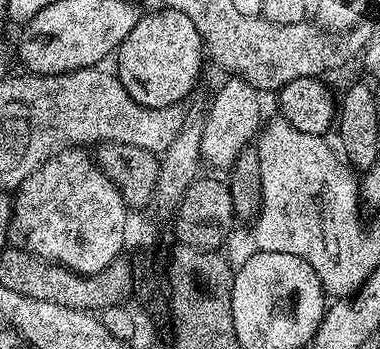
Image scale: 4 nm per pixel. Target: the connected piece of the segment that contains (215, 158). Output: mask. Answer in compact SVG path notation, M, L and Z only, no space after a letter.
M227 78L220 86L219 93L211 100L207 117L201 120L201 160L204 165L212 164L215 168L227 170L242 157L244 148L256 139L265 120L259 99L257 89L244 80Z

